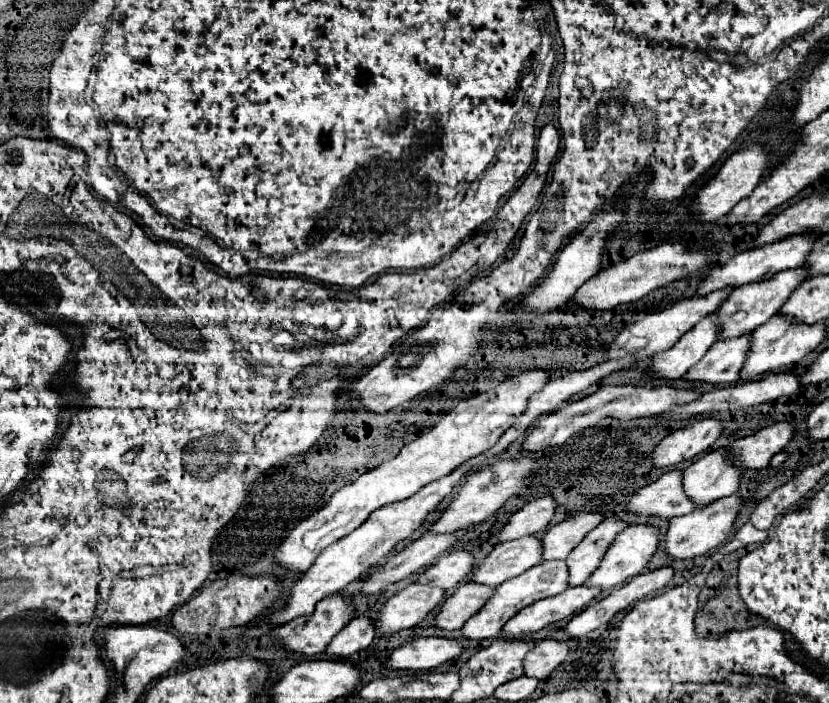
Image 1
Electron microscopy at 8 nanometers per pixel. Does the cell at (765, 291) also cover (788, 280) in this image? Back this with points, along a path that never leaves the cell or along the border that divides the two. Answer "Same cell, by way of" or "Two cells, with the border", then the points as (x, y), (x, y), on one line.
Same cell, by way of (777, 287)

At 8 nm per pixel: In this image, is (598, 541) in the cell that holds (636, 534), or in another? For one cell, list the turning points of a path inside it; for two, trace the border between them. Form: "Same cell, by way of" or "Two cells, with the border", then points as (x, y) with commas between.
Two cells, with the border (583, 584), (593, 574), (593, 571), (597, 569), (613, 539), (616, 539), (617, 535), (621, 534), (621, 531), (626, 530), (628, 525)

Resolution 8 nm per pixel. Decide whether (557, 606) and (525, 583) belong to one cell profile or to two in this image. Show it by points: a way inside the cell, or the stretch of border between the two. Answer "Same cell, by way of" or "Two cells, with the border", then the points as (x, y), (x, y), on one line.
Two cells, with the border (509, 620), (527, 607), (527, 605), (547, 597), (557, 596), (565, 591), (565, 589), (568, 589), (568, 587)

